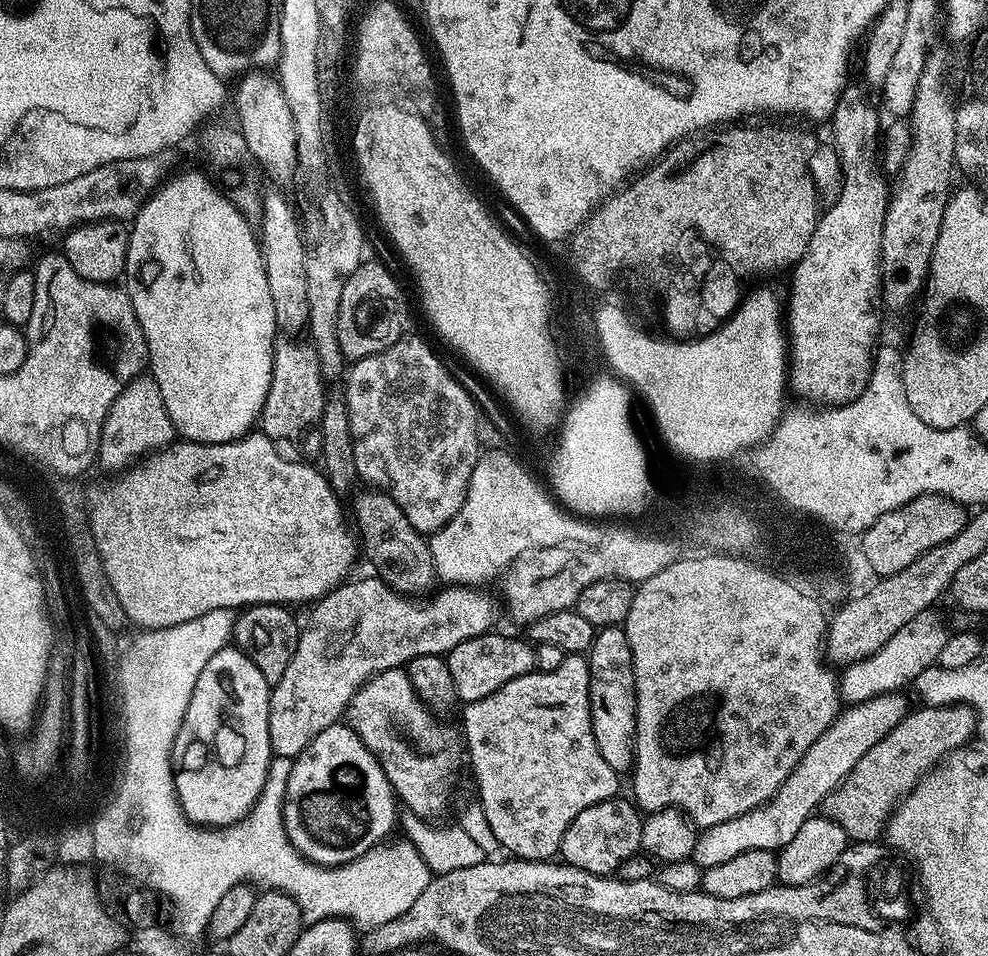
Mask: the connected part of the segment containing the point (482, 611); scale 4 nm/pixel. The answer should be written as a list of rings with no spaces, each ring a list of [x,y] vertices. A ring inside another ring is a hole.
[[[371,575],[365,580],[349,579],[341,582],[315,601],[313,608],[316,609],[308,624],[306,620],[298,638],[298,650],[294,650],[294,658],[290,658],[286,674],[282,674],[282,678],[270,692],[272,709],[268,729],[275,755],[293,758],[299,756],[302,750],[306,750],[306,746],[310,746],[315,736],[322,734],[322,730],[337,723],[347,713],[348,703],[354,698],[354,694],[376,673],[391,668],[404,668],[419,656],[444,656],[451,648],[458,646],[458,642],[466,642],[493,627],[490,600],[479,587],[448,586],[443,589],[445,592],[437,591],[428,598],[433,600],[417,602],[395,592],[379,575]]]

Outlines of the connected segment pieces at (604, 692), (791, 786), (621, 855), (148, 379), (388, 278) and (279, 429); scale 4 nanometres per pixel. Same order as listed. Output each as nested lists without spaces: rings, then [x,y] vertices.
[[[623,627],[599,629],[586,659],[590,674],[590,718],[598,754],[618,774],[627,773],[636,758],[636,687],[632,651]]]
[[[900,690],[884,692],[845,707],[820,735],[818,742],[814,742],[814,746],[802,754],[798,766],[790,770],[786,782],[782,782],[772,799],[754,810],[746,810],[746,814],[738,814],[738,818],[730,818],[726,822],[718,822],[718,826],[703,829],[697,835],[690,859],[703,870],[722,866],[722,862],[730,862],[730,858],[738,858],[738,854],[746,854],[746,850],[779,853],[786,842],[791,842],[794,834],[802,830],[804,823],[812,819],[824,799],[843,782],[846,774],[854,770],[858,758],[862,758],[862,754],[866,754],[874,742],[882,742],[882,738],[886,738],[886,734],[890,734],[890,730],[894,730],[894,726],[898,726],[898,722],[908,715],[910,705],[904,701],[904,694]]]
[[[613,798],[594,806],[586,806],[586,810],[582,810],[582,814],[570,822],[566,834],[562,834],[562,846],[558,853],[563,863],[595,876],[612,876],[628,858],[641,851],[641,813],[631,799],[620,799]]]
[[[151,374],[135,376],[131,382],[114,398],[100,431],[99,463],[108,468],[124,470],[145,454],[151,454],[175,441],[178,433],[166,414],[158,382]]]
[[[363,261],[360,268],[350,274],[346,294],[338,310],[338,346],[342,346],[345,361],[355,362],[386,350],[386,346],[394,346],[394,342],[398,342],[405,335],[404,323],[407,320],[408,304],[404,301],[404,292],[400,289],[399,282],[380,263]]]
[[[288,338],[275,347],[270,390],[266,394],[258,424],[264,435],[275,440],[277,445],[285,449],[297,448],[298,451],[316,458],[320,456],[320,434],[314,426],[319,425],[324,413],[326,381],[320,373],[318,354],[312,349],[311,343],[296,343],[300,342]]]

